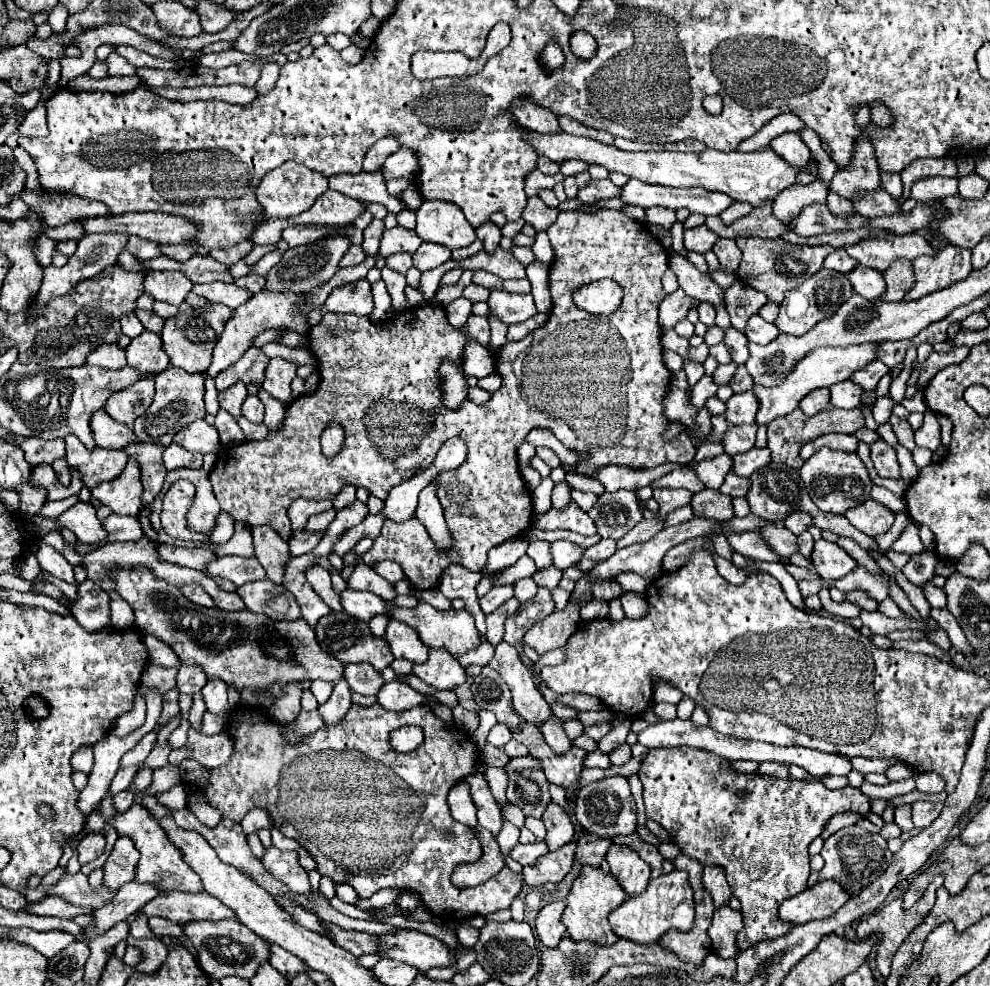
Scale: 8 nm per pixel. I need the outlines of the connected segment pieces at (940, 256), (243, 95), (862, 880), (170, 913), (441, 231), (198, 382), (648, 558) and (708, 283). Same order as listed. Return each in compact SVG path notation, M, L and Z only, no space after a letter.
M947 246L937 250L935 256L919 256L913 260L915 286L903 300L915 300L935 290L943 290L945 286L951 286L951 282L967 278L971 270L971 250L967 248Z
M237 84L226 86L199 86L194 88L149 88L163 98L177 100L177 102L191 102L191 100L223 100L229 104L247 106L257 98L255 88Z
M849 826L831 834L823 844L821 856L825 860L825 866L819 872L819 880L841 882L843 890L847 890L851 898L855 898L855 894L859 894L863 886L869 886L875 878L879 878L879 874L887 870L893 858L893 854L887 848L887 842L879 834L871 834L859 826Z
M207 892L159 894L139 912L145 916L171 918L177 924L185 924L191 920L223 920L235 916L225 904L221 904Z
M423 200L417 210L415 232L425 242L443 244L451 250L469 246L475 240L475 228L467 222L461 208L443 200Z
M169 366L167 370L159 372L155 376L155 398L153 404L149 406L149 410L139 416L139 420L135 422L135 436L139 440L155 440L155 442L163 442L165 446L171 442L171 438L187 424L205 418L207 410L205 410L205 402L203 402L203 394L205 394L205 374L187 374L185 370L179 370L177 366Z
M691 518L683 524L677 524L677 526L669 526L669 528L663 528L659 534L655 534L655 538L643 542L643 544L633 544L633 546L627 546L623 550L617 550L611 558L607 558L605 562L597 564L593 570L585 572L581 580L575 582L575 590L571 594L571 602L575 602L579 608L585 606L593 594L591 594L591 582L603 582L603 580L609 580L609 578L615 578L623 572L635 572L639 574L641 578L647 578L647 582L653 582L655 578L659 578L661 574L661 560L665 556L667 550L671 550L673 546L689 540L689 538L695 538L695 536L709 536L711 532L717 532L719 530L719 522L717 520L707 520L707 518Z
M671 254L671 256L675 256L675 258L669 260L669 266L673 268L683 291L696 300L711 303L717 310L715 324L721 328L729 328L731 324L729 324L727 310L724 306L723 288L719 284L715 284L709 274L701 274L687 258L683 258L679 254Z

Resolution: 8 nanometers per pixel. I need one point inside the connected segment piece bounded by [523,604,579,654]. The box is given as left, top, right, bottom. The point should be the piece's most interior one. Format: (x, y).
(553, 632)

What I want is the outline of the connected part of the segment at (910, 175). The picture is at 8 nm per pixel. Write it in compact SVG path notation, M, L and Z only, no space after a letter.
M949 156L947 158L923 158L923 160L911 162L911 166L907 166L907 170L901 172L903 198L911 196L911 186L919 178L929 178L929 176L957 178L957 162L955 162L955 158L949 158Z

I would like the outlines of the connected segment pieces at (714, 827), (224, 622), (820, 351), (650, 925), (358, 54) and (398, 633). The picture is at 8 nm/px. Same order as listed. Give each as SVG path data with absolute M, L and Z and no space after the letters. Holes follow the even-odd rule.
M687 746L649 750L641 764L639 778L643 782L647 818L659 822L669 832L671 842L679 846L681 854L697 860L701 866L721 866L725 870L733 896L741 902L744 926L736 938L739 950L747 950L761 940L779 938L791 930L791 924L779 920L777 908L783 900L797 896L807 888L807 846L821 834L827 820L839 812L855 812L859 816L871 812L871 804L860 788L845 786L827 790L819 780L807 782L779 780L761 774L735 774L719 756Z
M133 568L133 570L117 570L113 574L115 578L115 584L117 584L117 594L121 598L125 598L129 602L129 606L133 608L135 612L135 624L139 626L141 632L145 634L153 634L155 638L163 640L165 644L169 644L173 648L173 652L179 656L179 660L183 664L189 664L189 666L199 666L209 678L221 678L225 684L229 686L235 686L237 690L243 690L247 686L251 688L263 688L267 684L273 684L273 682L301 682L301 680L329 680L329 682L335 682L343 676L343 664L339 660L335 660L333 656L325 654L317 640L315 640L315 630L311 626L307 626L307 622L303 622L303 618L299 620L293 620L293 622L287 622L287 620L271 620L263 614L251 614L249 610L239 610L239 612L225 612L225 610L219 610L219 608L203 608L203 606L197 606L193 602L189 602L179 588L175 586L167 586L167 582L155 578L147 568ZM263 626L269 626L269 628L275 628L275 632L271 634L271 638L285 638L291 646L291 660L275 660L275 658L269 658L265 652L263 652L263 644L261 640L265 638L263 634Z
M869 342L867 346L847 346L847 348L815 348L813 352L809 352L797 366L795 370L785 378L783 384L779 386L754 385L753 393L757 396L759 409L756 415L756 424L767 425L773 418L777 416L785 416L789 412L793 412L799 402L815 388L823 388L823 386L833 386L837 382L849 380L851 374L855 374L855 370L861 370L863 366L867 366L869 362L873 362L877 358L877 344Z
M673 870L671 874L651 878L647 890L639 896L629 896L625 902L609 914L611 930L617 934L617 938L627 938L631 942L639 944L655 944L667 930L679 930L687 932L693 926L695 918L695 902L693 902L693 890L687 882L687 872Z
M351 44L351 46L347 46L345 50L341 50L341 56L343 56L343 60L349 62L349 64L359 64L361 58L363 58L363 50L361 50L359 46Z
M395 620L389 622L385 640L395 658L405 658L415 664L427 660L429 648L423 646L423 642L419 642L419 634L415 634L415 630L411 630L409 626L403 626L401 622L395 622Z

